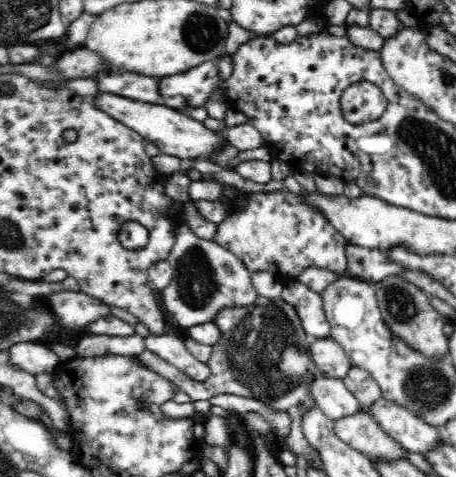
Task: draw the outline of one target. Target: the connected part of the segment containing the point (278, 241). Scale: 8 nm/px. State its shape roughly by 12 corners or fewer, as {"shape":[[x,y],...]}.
{"shape":[[296,193],[246,194],[213,241],[251,272],[345,274],[349,244]]}

